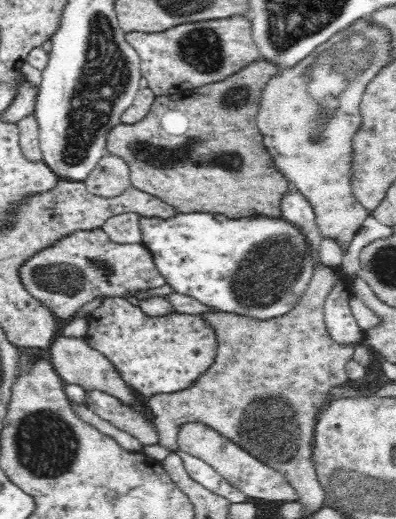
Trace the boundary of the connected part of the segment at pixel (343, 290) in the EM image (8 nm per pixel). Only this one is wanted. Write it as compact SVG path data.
M340 266L333 269L338 273L338 281L324 302L325 326L337 344L355 342L362 345L365 341L365 331L358 325L350 307L353 295L351 279L340 271Z

